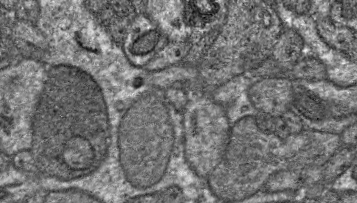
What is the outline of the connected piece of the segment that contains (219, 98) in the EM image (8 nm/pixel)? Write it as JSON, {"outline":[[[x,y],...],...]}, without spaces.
{"outline":[[[240,74],[211,93],[213,100],[224,108],[231,126],[244,117],[255,118],[259,113],[252,105],[248,95],[252,84],[251,75]]]}

